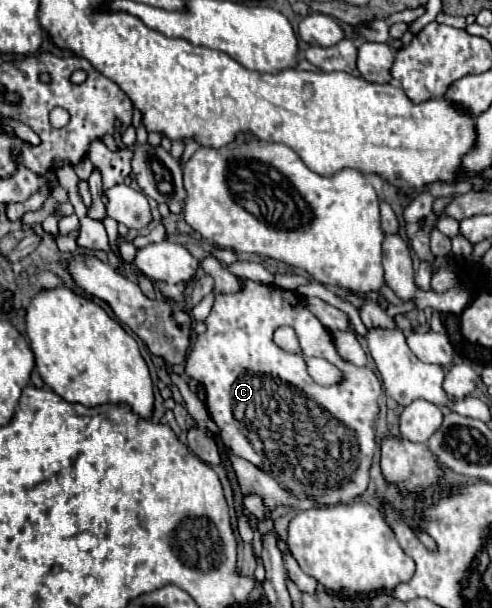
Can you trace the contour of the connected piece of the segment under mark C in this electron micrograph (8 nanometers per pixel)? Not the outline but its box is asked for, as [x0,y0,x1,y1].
[185,281,383,505]

